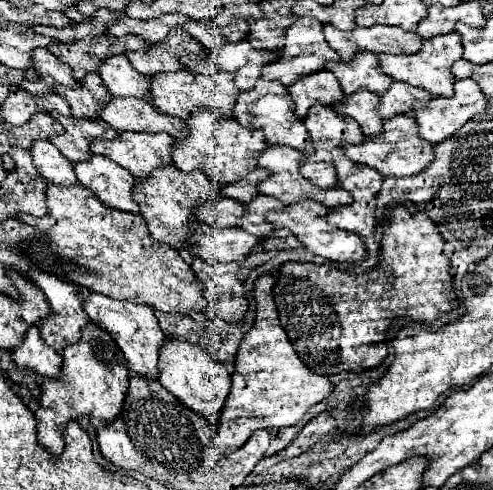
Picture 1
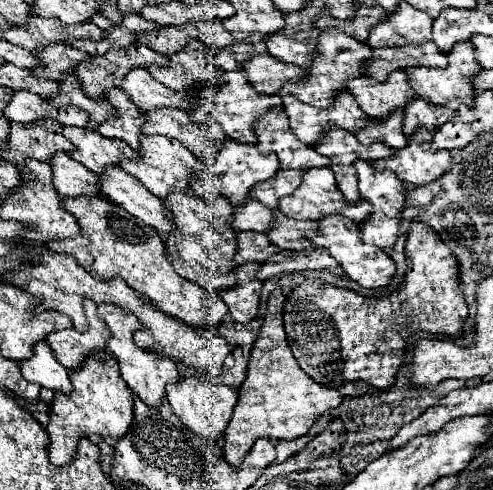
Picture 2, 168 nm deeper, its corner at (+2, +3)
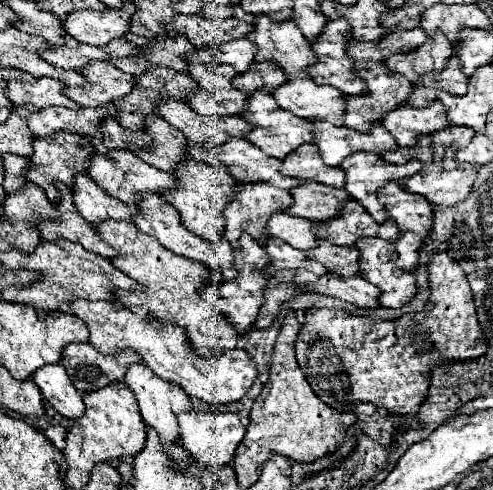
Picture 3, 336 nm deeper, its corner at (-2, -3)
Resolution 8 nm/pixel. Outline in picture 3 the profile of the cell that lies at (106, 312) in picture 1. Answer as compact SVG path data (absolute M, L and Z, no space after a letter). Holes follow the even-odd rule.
M133 363L131 367L127 367L127 375L125 375L125 385L135 393L137 401L139 401L139 409L141 409L141 417L145 421L145 425L153 427L163 441L175 441L179 427L177 427L177 413L181 411L191 411L191 399L189 395L175 383L169 383L161 377L157 377L153 371L149 371L149 367L145 367L143 363Z

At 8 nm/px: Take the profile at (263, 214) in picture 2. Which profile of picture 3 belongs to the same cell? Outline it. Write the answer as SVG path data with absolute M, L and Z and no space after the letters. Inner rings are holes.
M273 213L267 221L267 235L283 239L287 245L295 249L311 249L317 241L317 237L311 235L311 223L313 221L309 219Z

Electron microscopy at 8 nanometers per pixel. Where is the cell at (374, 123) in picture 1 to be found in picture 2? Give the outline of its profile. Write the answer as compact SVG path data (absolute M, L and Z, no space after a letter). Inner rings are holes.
M397 109L381 121L371 121L355 137L363 145L371 145L375 141L381 141L393 149L401 149L403 145L407 145L407 137L403 135L403 111Z

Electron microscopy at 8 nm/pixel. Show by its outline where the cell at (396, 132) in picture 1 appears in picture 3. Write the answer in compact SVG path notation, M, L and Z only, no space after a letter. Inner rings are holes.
M443 161L441 165L437 163L425 163L423 169L417 173L417 175L411 175L407 179L403 179L403 189L411 191L411 193L419 193L423 195L429 203L433 205L445 205L445 207L451 207L459 201L463 201L471 189L475 181L475 169L469 169L469 167L461 167L457 161Z

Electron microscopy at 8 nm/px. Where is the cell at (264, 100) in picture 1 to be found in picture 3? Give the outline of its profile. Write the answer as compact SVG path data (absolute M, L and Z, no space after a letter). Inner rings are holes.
M303 143L295 151L291 151L285 159L281 159L281 169L285 177L311 179L329 187L345 185L345 171L341 167L329 167L321 161L321 155L313 143Z

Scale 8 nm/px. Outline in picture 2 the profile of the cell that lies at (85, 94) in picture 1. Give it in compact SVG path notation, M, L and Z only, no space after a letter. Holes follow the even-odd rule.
M111 89L107 91L105 97L119 113L119 117L109 119L107 123L99 125L99 133L103 137L113 137L113 139L121 139L125 141L131 149L139 149L139 137L141 137L141 127L143 127L143 113L141 109L127 99L127 95L123 93L123 89Z

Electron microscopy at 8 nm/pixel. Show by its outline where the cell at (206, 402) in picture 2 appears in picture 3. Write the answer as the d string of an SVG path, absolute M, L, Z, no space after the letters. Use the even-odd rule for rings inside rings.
M189 411L189 413L179 413L179 435L183 447L199 461L199 465L213 465L221 467L233 461L235 449L241 443L245 435L245 425L235 413L211 413L211 411Z

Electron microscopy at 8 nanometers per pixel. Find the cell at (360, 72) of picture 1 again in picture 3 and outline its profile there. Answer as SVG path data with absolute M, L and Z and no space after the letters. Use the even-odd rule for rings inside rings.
M437 99L427 107L409 107L399 105L393 111L383 115L383 125L397 139L399 147L411 147L417 135L429 135L431 131L439 131L439 127L449 125L445 117L445 107Z

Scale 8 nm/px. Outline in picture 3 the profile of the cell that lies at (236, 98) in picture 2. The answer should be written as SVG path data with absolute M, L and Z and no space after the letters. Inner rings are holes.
M257 89L247 97L247 109L241 113L241 119L245 119L253 127L251 131L245 133L245 139L249 143L253 143L255 147L259 147L265 155L271 155L271 157L277 157L277 159L281 159L283 155L289 155L301 143L313 143L309 121L291 115L291 111L283 111L275 103L273 95L267 93L267 91Z

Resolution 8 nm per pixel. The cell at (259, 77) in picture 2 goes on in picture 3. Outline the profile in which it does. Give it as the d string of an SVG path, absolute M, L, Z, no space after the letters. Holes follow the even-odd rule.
M297 73L273 93L279 107L299 115L303 119L323 119L335 125L343 125L343 93L331 85L311 83L307 73Z

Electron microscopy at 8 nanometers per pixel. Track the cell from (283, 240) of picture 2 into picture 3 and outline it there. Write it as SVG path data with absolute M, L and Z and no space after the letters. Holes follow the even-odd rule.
M319 239L317 247L305 251L305 253L309 259L325 265L331 273L359 275L359 267L355 267L355 263L359 259L359 251L355 251L355 247L341 247L341 245L329 243L327 239Z

